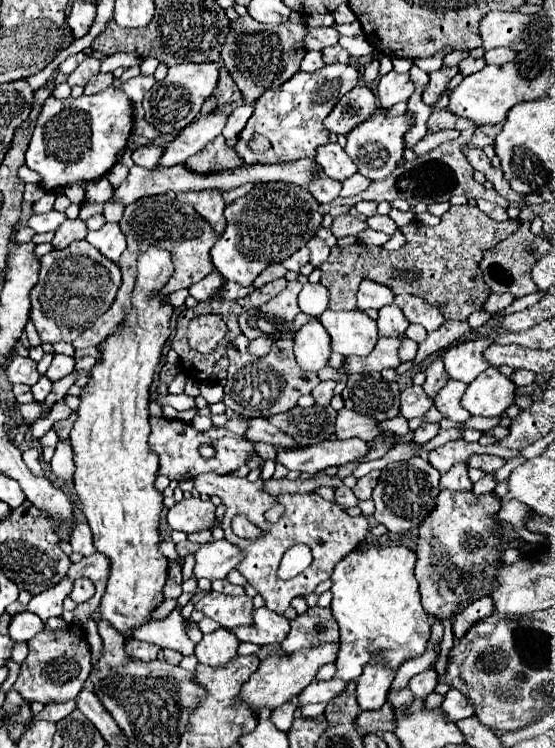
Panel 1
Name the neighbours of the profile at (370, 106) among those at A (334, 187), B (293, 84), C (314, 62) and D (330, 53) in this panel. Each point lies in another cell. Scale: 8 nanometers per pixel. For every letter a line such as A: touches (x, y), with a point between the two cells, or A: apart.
A: apart
B: touches (334, 106)
C: apart
D: apart

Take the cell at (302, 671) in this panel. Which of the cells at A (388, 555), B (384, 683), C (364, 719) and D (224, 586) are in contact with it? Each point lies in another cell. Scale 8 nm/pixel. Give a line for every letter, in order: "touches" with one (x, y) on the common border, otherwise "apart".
A: touches (338, 652)
B: apart
C: apart
D: apart

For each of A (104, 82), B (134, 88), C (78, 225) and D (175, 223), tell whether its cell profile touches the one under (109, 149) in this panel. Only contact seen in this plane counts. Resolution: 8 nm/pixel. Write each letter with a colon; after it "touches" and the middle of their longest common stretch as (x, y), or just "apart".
A: touches (97, 91)
B: touches (127, 95)
C: apart
D: apart

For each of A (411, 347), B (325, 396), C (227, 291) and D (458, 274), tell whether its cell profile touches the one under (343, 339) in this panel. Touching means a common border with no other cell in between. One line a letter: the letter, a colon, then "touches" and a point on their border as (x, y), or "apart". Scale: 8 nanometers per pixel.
A: apart
B: apart
C: apart
D: touches (342, 310)

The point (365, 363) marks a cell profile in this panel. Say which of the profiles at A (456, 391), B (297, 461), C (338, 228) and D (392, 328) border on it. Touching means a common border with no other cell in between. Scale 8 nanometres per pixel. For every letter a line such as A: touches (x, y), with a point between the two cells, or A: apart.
A: apart
B: apart
C: apart
D: touches (391, 336)

